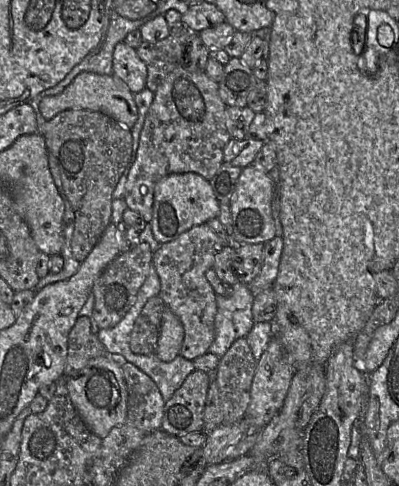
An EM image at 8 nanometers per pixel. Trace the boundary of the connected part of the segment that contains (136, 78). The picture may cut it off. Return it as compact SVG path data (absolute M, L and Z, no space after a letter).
M124 41L115 46L112 74L122 79L134 94L146 88L147 67L137 51Z

